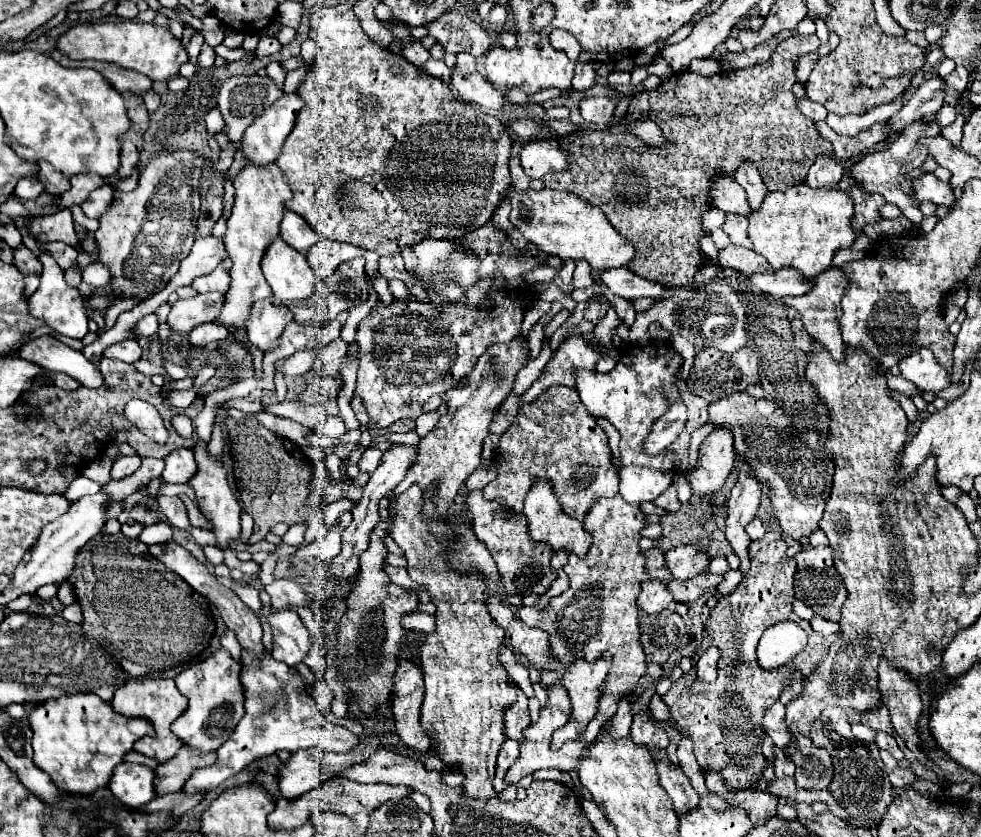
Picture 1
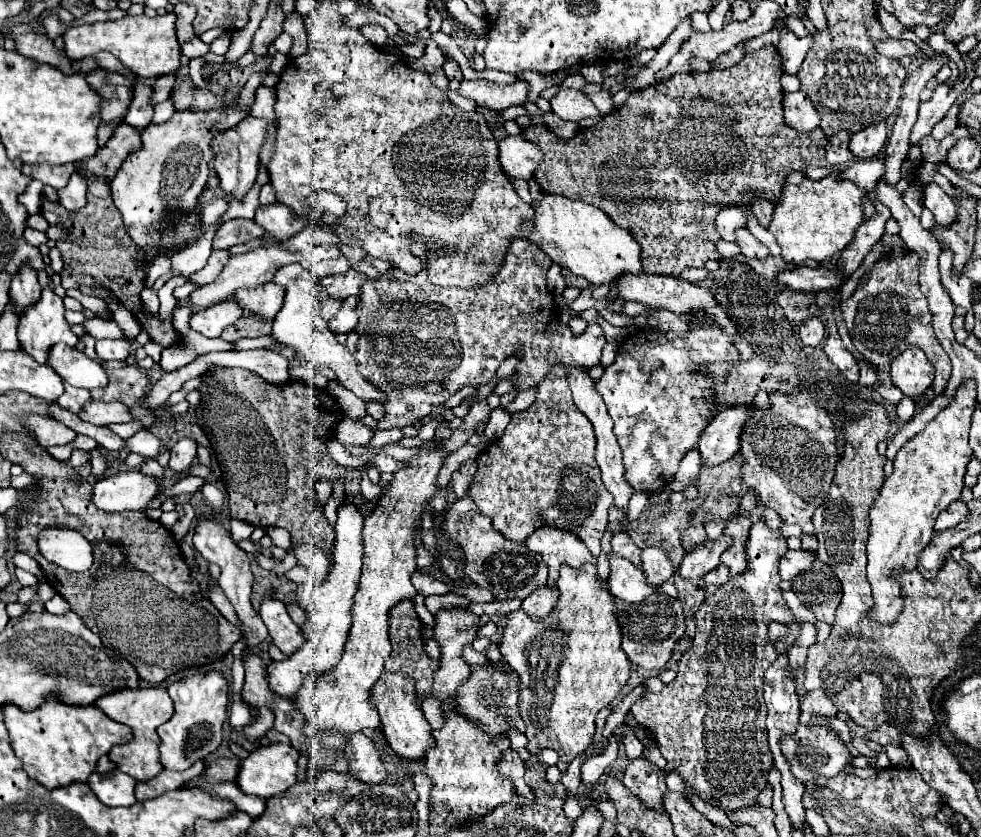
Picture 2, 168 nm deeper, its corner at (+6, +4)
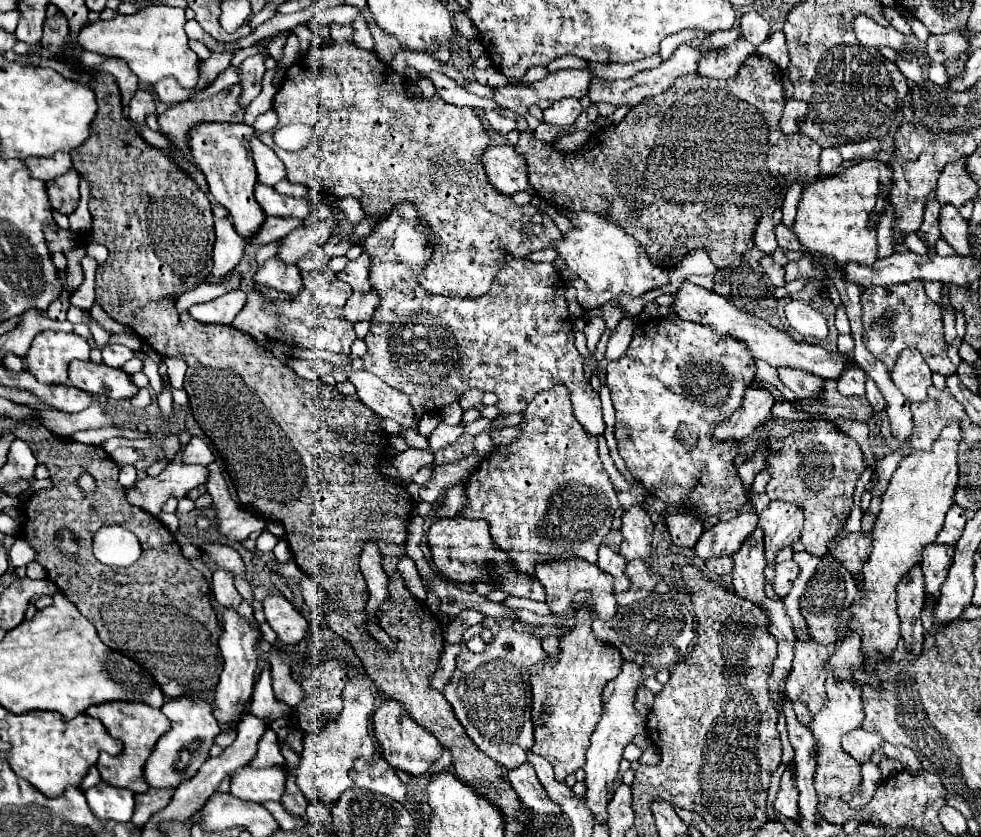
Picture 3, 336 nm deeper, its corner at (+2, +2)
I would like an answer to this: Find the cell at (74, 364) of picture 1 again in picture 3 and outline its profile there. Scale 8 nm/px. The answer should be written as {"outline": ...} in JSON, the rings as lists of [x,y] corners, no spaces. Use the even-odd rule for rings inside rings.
{"outline":[[[74,360],[68,374],[68,384],[88,394],[100,394],[110,400],[128,400],[138,394],[138,386],[124,370],[116,370],[106,364],[96,366],[92,362]]]}

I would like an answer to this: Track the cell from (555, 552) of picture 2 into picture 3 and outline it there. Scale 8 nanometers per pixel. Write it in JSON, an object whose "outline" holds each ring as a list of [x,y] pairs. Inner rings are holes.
{"outline":[[[560,560],[560,562],[548,562],[548,564],[540,564],[536,568],[536,578],[538,582],[544,586],[546,590],[546,604],[554,614],[568,614],[570,610],[574,610],[574,596],[580,590],[590,590],[592,592],[592,606],[590,612],[596,614],[600,620],[610,620],[610,616],[614,616],[616,612],[616,600],[614,600],[614,580],[608,574],[602,574],[600,568],[596,564],[588,564],[586,560]]]}

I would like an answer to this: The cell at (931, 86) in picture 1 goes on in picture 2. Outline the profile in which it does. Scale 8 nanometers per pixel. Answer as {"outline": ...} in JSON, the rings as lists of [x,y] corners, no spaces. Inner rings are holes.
{"outline":[[[878,122],[878,126],[868,126],[866,130],[856,132],[850,138],[850,150],[856,158],[874,158],[882,152],[888,138],[886,122]]]}

